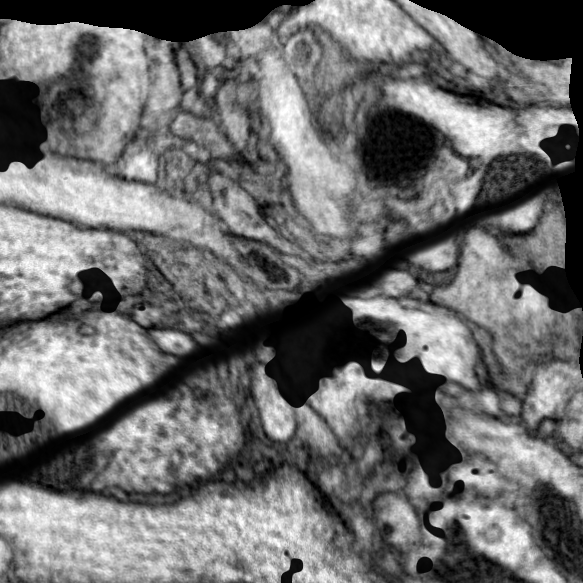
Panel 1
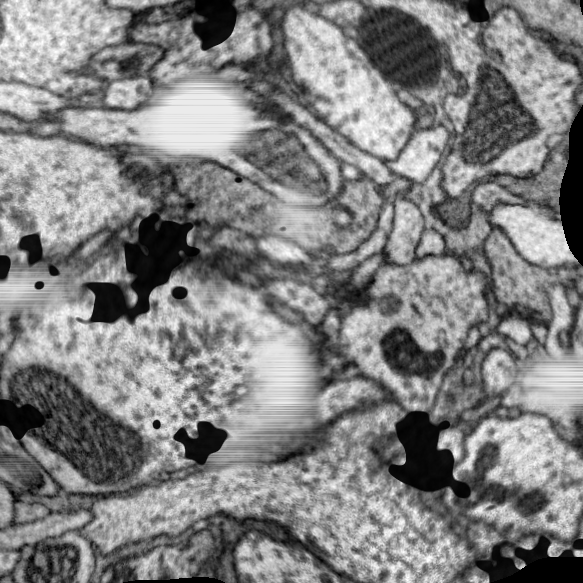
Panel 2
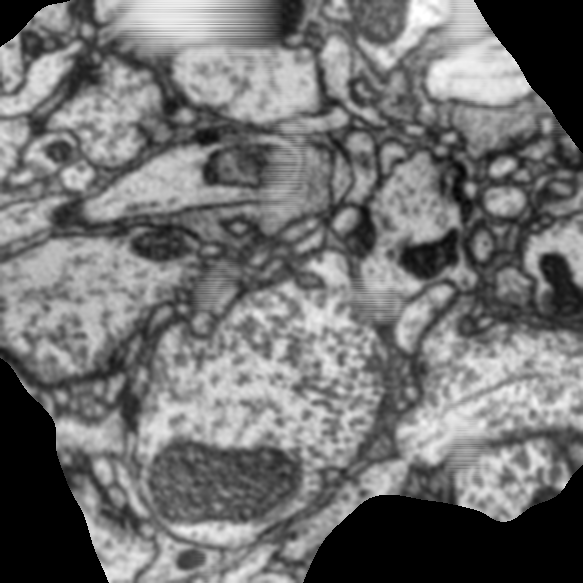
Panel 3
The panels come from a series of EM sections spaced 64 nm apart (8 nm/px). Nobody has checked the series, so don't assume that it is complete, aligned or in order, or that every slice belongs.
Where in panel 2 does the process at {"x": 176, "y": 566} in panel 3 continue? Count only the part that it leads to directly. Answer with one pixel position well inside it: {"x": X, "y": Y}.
{"x": 4, "y": 456}

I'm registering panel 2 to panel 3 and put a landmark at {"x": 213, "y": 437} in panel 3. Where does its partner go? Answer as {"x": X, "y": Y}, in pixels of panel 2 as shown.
{"x": 96, "y": 390}

